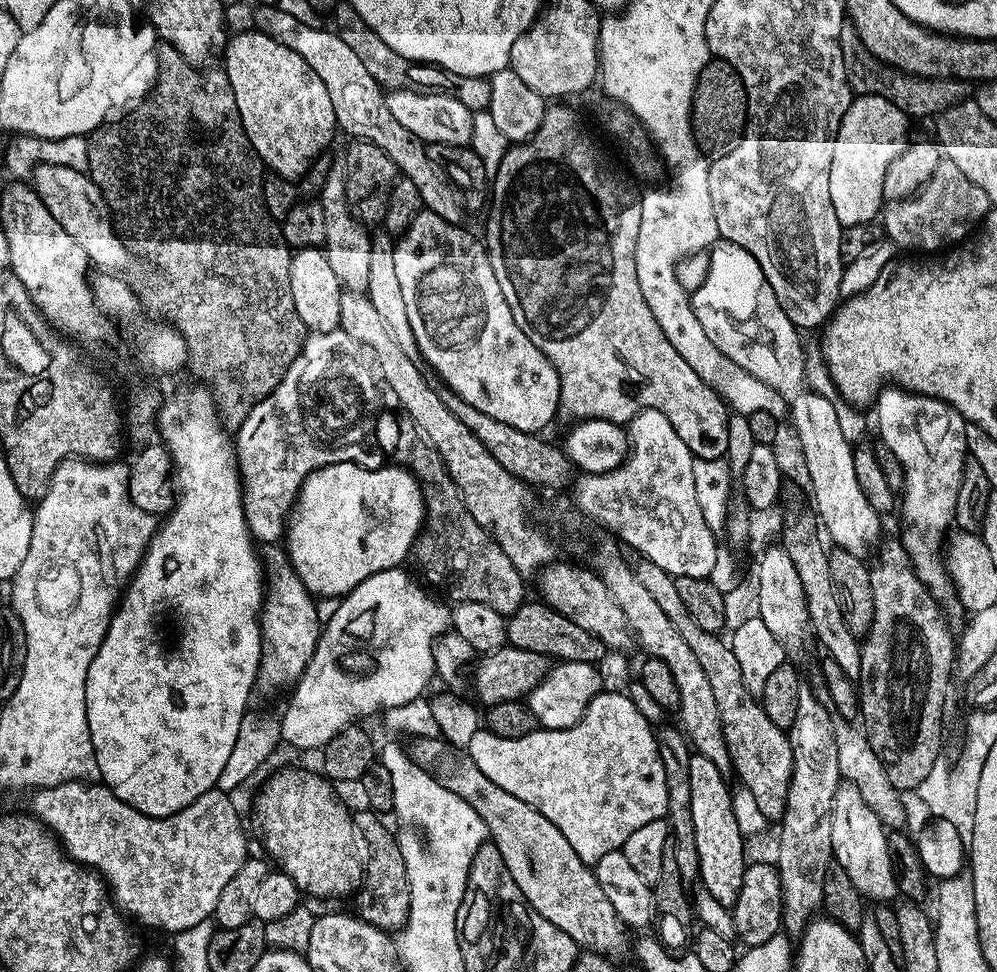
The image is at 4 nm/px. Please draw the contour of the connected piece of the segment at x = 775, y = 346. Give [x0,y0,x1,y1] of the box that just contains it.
[690,240,881,557]

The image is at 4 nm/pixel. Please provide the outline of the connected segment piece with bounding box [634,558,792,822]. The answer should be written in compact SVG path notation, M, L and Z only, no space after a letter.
M644 558L641 561L634 568L638 582L642 582L642 586L646 586L650 594L654 594L654 602L658 602L662 610L666 610L666 618L674 622L678 634L686 638L686 646L694 650L702 670L706 670L710 690L714 690L714 702L718 702L720 725L724 727L724 741L728 743L730 764L733 769L736 767L736 772L740 775L739 783L746 790L750 790L750 794L754 794L758 810L762 810L762 814L770 822L779 821L784 814L792 777L792 751L787 731L774 726L759 699L752 696L750 690L746 690L742 670L738 670L738 658L734 658L731 647L725 641L723 644L717 633L707 632L695 622L686 608L686 603L682 602L681 595L678 594L674 577L652 560Z

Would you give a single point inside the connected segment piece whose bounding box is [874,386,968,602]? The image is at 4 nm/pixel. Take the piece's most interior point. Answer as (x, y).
(928, 437)

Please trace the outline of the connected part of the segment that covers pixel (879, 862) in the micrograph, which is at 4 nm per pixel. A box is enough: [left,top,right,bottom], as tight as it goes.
[830,782,897,902]

